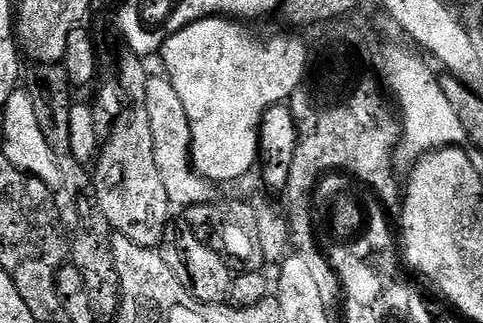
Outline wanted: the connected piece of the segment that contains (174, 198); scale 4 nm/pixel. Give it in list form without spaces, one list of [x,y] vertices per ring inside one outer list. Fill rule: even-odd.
[[[164,75],[149,76],[146,83],[146,111],[150,115],[150,131],[154,135],[154,163],[158,163],[158,175],[162,178],[162,187],[166,187],[166,195],[173,206],[187,207],[189,205],[207,205],[217,200],[217,186],[213,182],[207,181],[192,167],[191,159],[191,129],[187,121],[186,111],[183,110],[182,101],[178,97],[178,92],[171,85]]]

